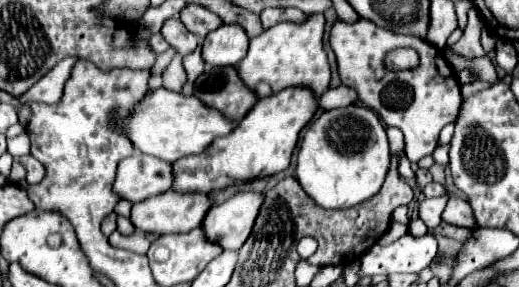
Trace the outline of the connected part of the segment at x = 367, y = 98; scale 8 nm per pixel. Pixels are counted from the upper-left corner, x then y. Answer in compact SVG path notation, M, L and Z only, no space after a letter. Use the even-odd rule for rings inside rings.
M363 17L355 23L337 19L329 31L329 45L337 57L341 83L353 87L359 101L379 113L385 125L403 131L409 161L417 163L421 157L431 155L437 147L439 131L457 119L461 107L461 87L443 53L417 35L397 35ZM393 47L415 47L421 55L421 67L405 73L385 71L383 55Z

